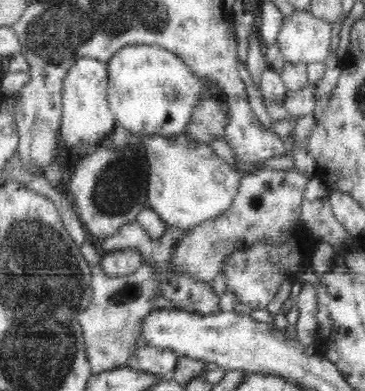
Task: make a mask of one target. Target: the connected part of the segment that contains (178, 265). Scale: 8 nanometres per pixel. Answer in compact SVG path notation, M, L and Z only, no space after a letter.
M264 167L257 172L246 173L228 211L186 229L185 236L173 249L170 266L174 272L180 272L179 275L188 275L196 281L211 281L224 267L224 258L235 249L247 248L260 240L285 244L285 237L300 228L300 206L308 180L296 169Z

